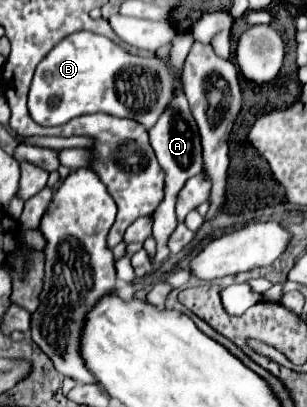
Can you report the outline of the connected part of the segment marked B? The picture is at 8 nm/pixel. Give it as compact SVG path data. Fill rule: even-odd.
M75 32L67 38L63 38L37 66L31 88L29 88L29 116L41 124L41 126L59 126L69 122L71 118L93 114L93 112L105 112L111 116L131 118L141 122L145 128L151 128L157 122L157 116L161 116L161 110L169 104L169 98L173 96L173 76L169 74L167 66L157 56L133 56L125 52L121 46L111 42L105 36L99 36L95 32Z

